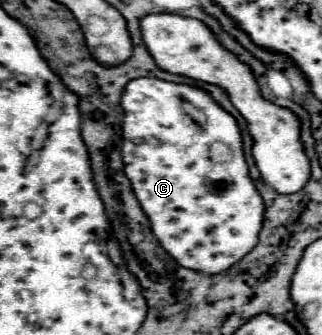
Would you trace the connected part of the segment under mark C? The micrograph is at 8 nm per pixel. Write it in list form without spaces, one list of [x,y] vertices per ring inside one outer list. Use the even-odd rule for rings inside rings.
[[[139,77],[129,81],[121,97],[121,107],[125,111],[121,147],[125,175],[129,177],[133,191],[151,221],[153,235],[161,241],[165,251],[187,269],[211,275],[227,271],[245,257],[253,245],[257,245],[265,213],[265,203],[249,177],[237,119],[205,89],[187,83],[169,83],[157,77]],[[217,141],[229,147],[229,161],[217,163],[211,157],[211,145]]]

